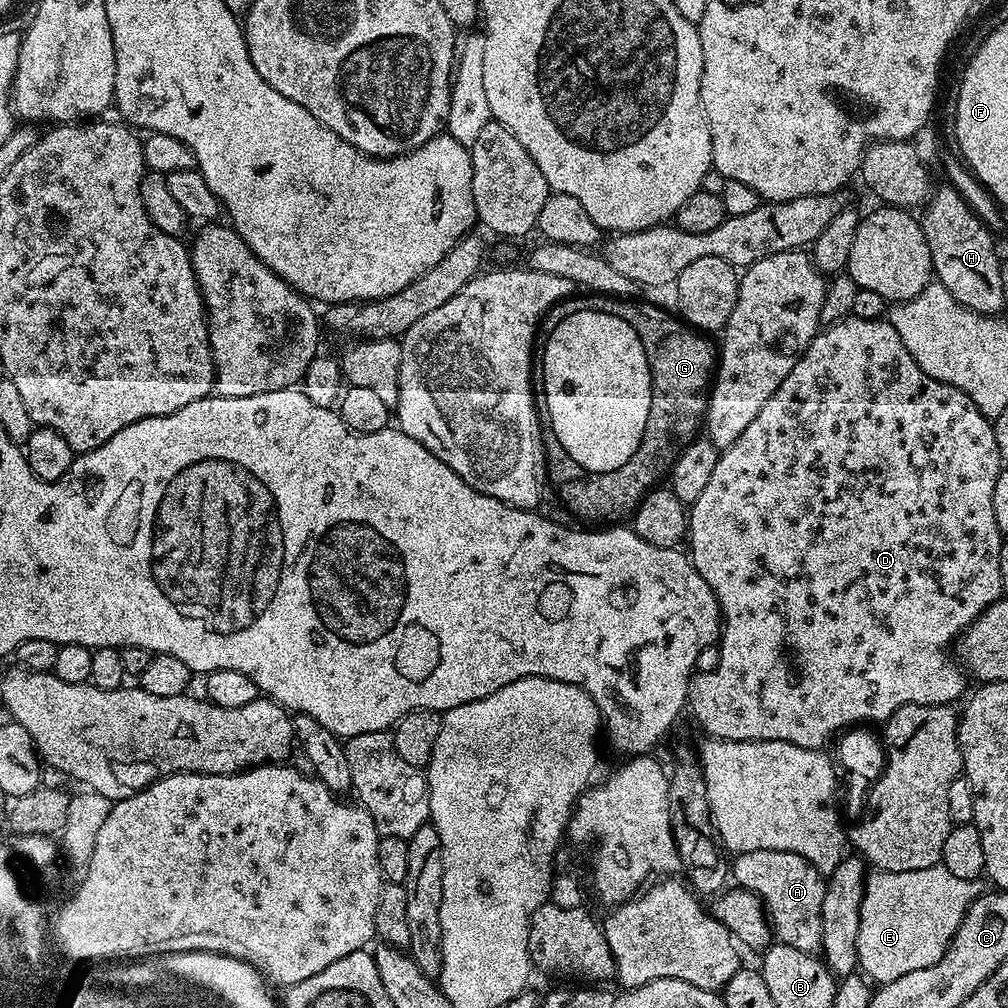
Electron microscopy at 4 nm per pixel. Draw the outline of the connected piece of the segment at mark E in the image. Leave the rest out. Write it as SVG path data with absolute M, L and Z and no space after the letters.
M943 866L909 872L873 871L864 885L860 907L856 947L859 971L881 985L910 974L910 970L934 966L944 957L966 910L981 891L979 883L954 878Z

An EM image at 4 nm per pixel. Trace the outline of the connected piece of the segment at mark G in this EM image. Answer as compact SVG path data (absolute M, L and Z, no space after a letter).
M576 294L552 305L540 321L539 331L547 334L575 312L608 312L627 322L638 334L648 359L652 379L650 418L646 418L646 430L638 450L618 470L587 472L578 462L566 454L562 442L551 426L541 427L540 437L544 443L544 466L549 485L560 487L560 500L588 526L616 526L627 521L635 513L645 496L657 487L660 472L667 473L685 448L697 439L699 430L708 414L708 397L718 367L718 352L705 333L695 329L679 315L667 312L656 304L639 304L636 298L617 298L603 294Z

